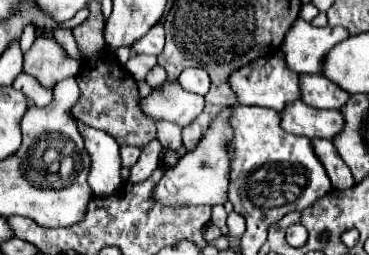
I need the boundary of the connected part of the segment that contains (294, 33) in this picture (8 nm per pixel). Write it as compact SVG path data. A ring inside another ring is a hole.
M298 18L296 24L292 24L288 30L288 36L284 38L280 50L284 52L286 64L292 72L318 74L328 50L344 38L348 38L348 32L344 28L316 28L310 22Z

